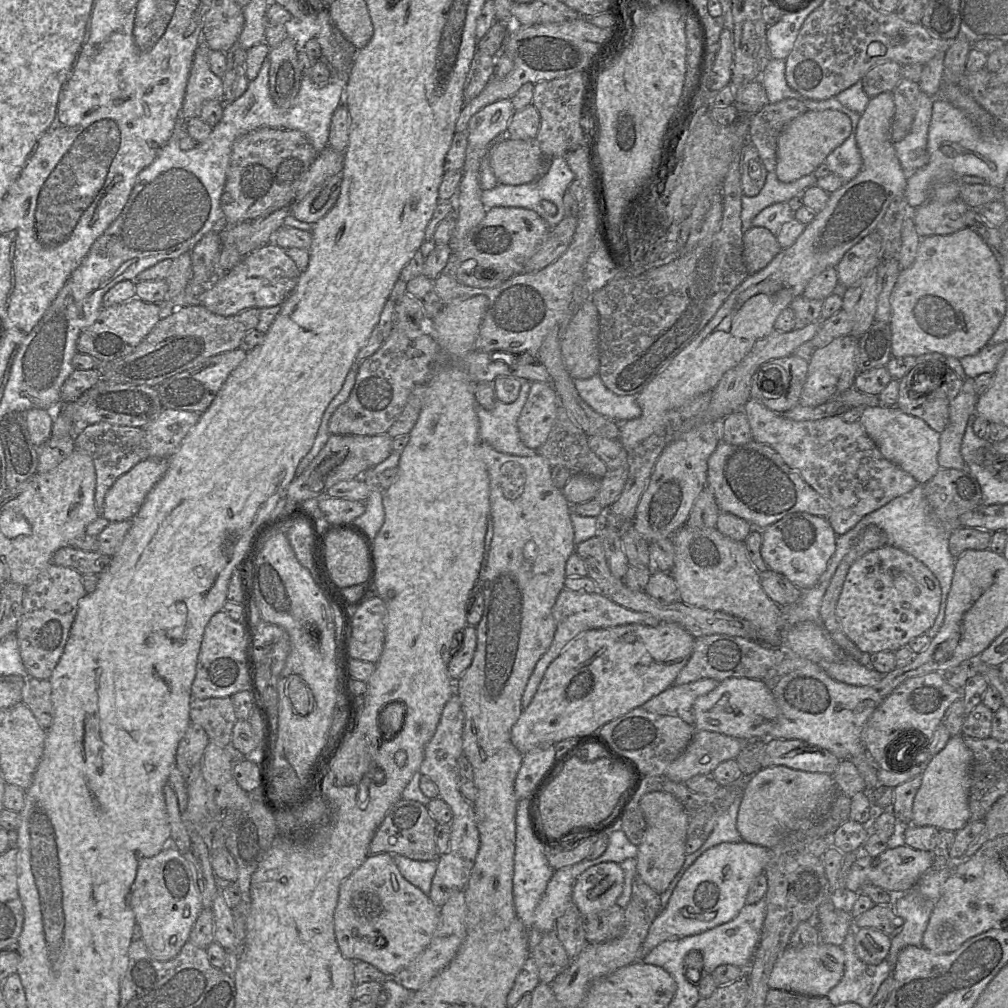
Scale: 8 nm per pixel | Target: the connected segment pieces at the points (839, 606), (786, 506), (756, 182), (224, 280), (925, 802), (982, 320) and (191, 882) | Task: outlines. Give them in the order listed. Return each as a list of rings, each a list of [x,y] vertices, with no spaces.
[[[890,545],[858,558],[849,568],[836,604],[836,617],[843,633],[869,656],[880,651],[897,651],[913,638],[925,634],[934,624],[941,603],[941,587],[936,576],[922,562]]]
[[[753,439],[740,445],[729,444],[723,440],[718,443],[708,459],[706,487],[714,495],[720,511],[743,518],[753,528],[760,530],[794,512],[806,512],[825,517],[827,520],[830,513],[828,502],[797,471],[790,468],[777,451],[769,445]]]
[[[747,143],[742,151],[741,158],[741,187],[743,194],[754,197],[763,188],[767,170],[763,165],[756,147],[751,143]]]
[[[269,242],[247,254],[224,275],[216,277],[200,296],[199,303],[209,311],[224,316],[250,307],[281,305],[297,284],[301,272],[283,248]]]
[[[952,736],[922,773],[922,783],[913,801],[912,825],[956,832],[969,822],[971,761],[972,752],[965,745],[963,736]]]
[[[971,228],[921,238],[913,265],[901,270],[890,304],[893,357],[940,353],[961,359],[984,348],[999,327],[1007,307],[1000,264],[988,244]]]
[[[168,845],[153,857],[142,859],[138,864],[136,878],[131,887],[130,906],[136,923],[141,928],[142,940],[149,954],[158,961],[173,959],[188,941],[192,927],[204,908],[193,865],[173,845]]]

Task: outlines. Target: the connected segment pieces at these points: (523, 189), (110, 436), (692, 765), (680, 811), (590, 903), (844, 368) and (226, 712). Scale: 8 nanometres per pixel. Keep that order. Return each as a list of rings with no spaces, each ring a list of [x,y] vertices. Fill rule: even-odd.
[[[556,157],[551,160],[549,169],[543,176],[538,176],[535,180],[527,184],[521,185],[505,185],[498,184],[490,190],[483,190],[481,201],[486,209],[493,207],[521,207],[536,212],[548,224],[550,229],[562,221],[565,217],[565,207],[563,197],[565,191],[575,179],[575,174],[571,171],[564,157]],[[546,200],[557,206],[557,213],[550,215],[542,206],[542,201]]]
[[[107,422],[78,425],[74,435],[74,446],[76,451],[89,455],[93,460],[96,473],[95,506],[99,515],[103,513],[105,496],[116,479],[149,457],[148,442],[143,427]]]
[[[696,730],[685,750],[666,768],[664,776],[685,783],[693,776],[707,774],[722,762],[735,759],[742,741],[721,733]]]
[[[655,791],[646,794],[640,801],[646,830],[638,846],[637,874],[655,892],[662,894],[681,869],[686,857],[687,813],[682,804],[670,793]]]
[[[604,862],[585,870],[572,889],[572,902],[586,917],[613,906],[623,890],[624,872],[620,864]]]
[[[851,334],[839,336],[826,346],[815,349],[808,362],[808,373],[799,404],[812,407],[819,406],[835,399],[845,390],[852,388],[858,374],[856,366],[857,353],[858,338]]]
[[[192,697],[190,720],[205,730],[210,742],[220,747],[231,746],[232,731],[237,721],[231,697],[206,699]]]

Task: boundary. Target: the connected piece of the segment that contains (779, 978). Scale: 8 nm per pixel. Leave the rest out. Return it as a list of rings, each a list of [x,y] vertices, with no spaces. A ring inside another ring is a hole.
[[[817,942],[801,948],[787,946],[775,962],[769,987],[807,996],[827,996],[844,974],[845,955],[840,946]]]

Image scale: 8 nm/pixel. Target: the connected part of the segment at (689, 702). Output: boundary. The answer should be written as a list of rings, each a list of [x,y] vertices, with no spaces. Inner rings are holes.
[[[712,678],[695,682],[671,685],[642,705],[648,712],[658,715],[676,716],[694,726],[693,704],[702,695],[708,694],[718,686]]]

